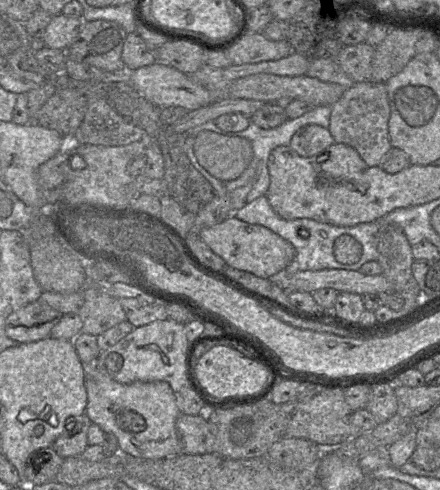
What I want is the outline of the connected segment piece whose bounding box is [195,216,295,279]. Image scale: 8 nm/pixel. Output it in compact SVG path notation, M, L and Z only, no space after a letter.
M234 216L217 225L195 230L198 230L200 239L220 256L227 266L260 278L279 277L295 257L295 248L290 242L264 226L246 223Z

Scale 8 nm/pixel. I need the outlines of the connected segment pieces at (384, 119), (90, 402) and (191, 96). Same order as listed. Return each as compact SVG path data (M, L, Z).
M357 82L331 105L328 129L335 143L353 147L368 166L375 167L380 165L383 156L392 148L388 130L389 118L386 84Z
M95 362L82 363L84 384L87 392L85 414L90 421L118 439L119 452L136 458L159 460L183 453L182 443L176 431L176 422L181 415L178 396L167 382L133 382L121 384L102 374Z
M154 62L128 71L134 88L157 107L181 106L187 111L211 103L211 94L200 83L174 67Z

